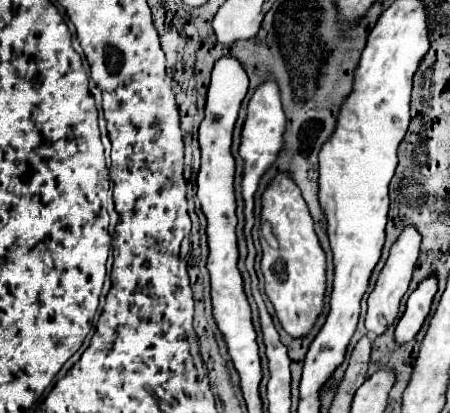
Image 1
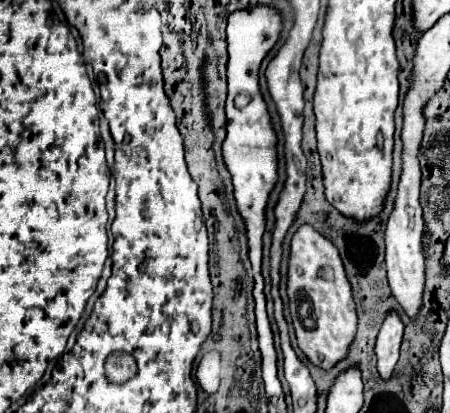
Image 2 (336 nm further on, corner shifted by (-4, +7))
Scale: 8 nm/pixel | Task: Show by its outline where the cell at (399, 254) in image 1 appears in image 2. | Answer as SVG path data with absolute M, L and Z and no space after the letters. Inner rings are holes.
M396 310L388 312L384 318L384 324L378 332L376 340L376 356L378 356L378 372L382 378L390 378L394 364L398 360L398 350L404 334L404 324L402 318L398 316Z

